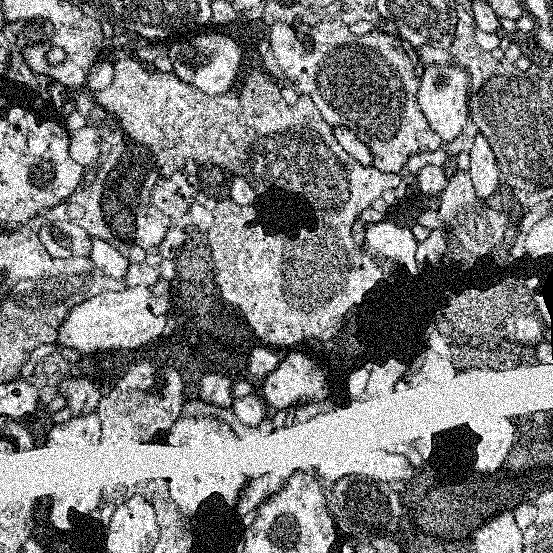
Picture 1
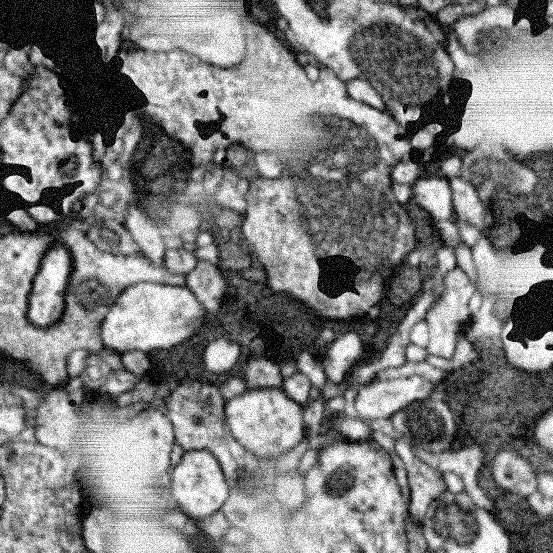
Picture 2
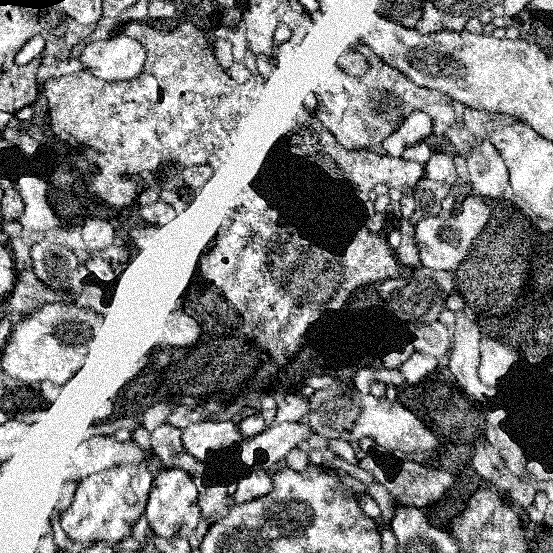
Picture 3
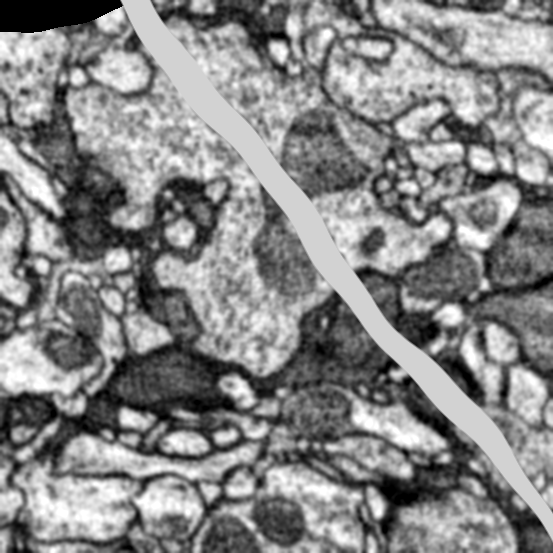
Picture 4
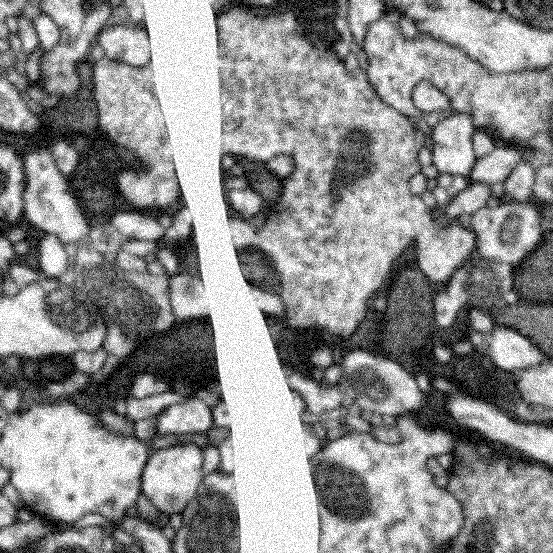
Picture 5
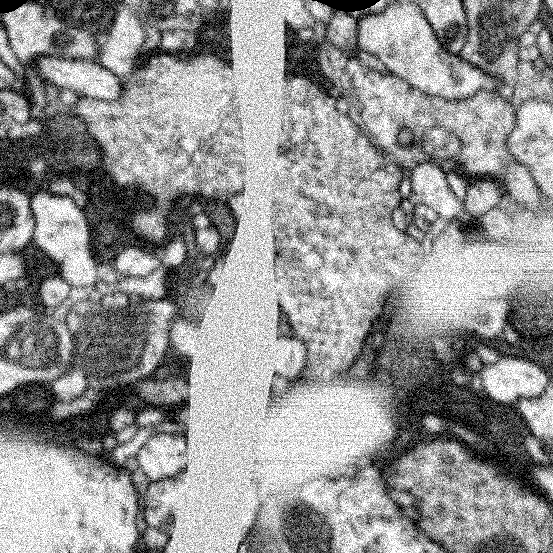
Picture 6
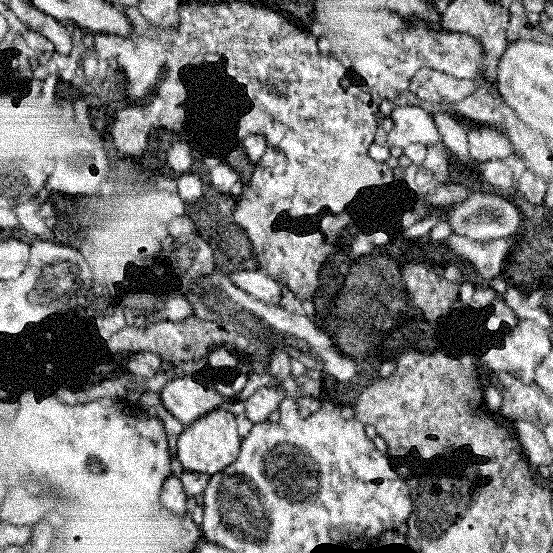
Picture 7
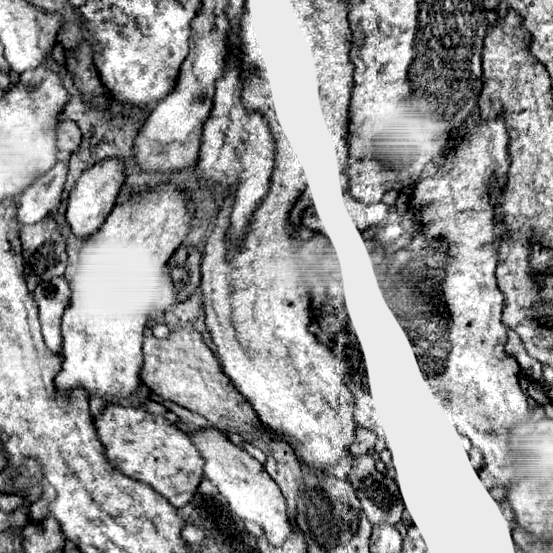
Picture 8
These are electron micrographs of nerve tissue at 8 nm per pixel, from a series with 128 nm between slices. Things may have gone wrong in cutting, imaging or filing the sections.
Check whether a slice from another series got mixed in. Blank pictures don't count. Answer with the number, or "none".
8

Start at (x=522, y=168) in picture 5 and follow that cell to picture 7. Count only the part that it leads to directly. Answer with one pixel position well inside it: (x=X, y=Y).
(x=498, y=173)

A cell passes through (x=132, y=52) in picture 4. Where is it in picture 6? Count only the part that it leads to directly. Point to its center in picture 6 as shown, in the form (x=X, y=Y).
(x=85, y=78)

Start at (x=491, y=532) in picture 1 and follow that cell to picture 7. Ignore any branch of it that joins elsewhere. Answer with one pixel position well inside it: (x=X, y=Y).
(x=530, y=343)

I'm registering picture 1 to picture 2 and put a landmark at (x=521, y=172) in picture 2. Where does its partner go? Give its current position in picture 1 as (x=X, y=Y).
(x=484, y=230)

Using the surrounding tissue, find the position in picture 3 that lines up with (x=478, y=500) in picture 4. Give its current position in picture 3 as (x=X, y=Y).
(x=494, y=506)

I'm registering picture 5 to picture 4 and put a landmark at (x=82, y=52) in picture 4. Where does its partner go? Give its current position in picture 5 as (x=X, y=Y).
(x=110, y=23)

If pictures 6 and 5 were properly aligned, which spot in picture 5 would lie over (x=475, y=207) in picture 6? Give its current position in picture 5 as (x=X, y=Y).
(x=501, y=177)

